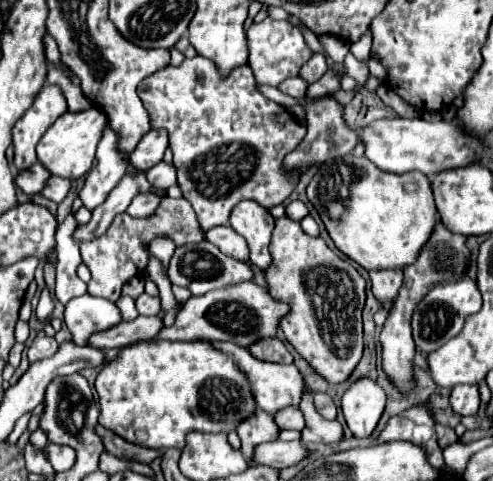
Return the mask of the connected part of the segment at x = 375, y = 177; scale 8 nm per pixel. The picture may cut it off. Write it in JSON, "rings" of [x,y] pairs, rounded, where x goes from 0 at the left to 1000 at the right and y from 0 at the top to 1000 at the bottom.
{"rings":[[[706,328],[706,337],[710,345],[718,345],[718,353],[726,353],[726,362],[734,362],[734,370],[726,370],[726,378],[714,378],[714,399],[710,412],[702,416],[702,445],[694,445],[686,462],[657,462],[682,516],[742,561],[819,557],[824,549],[836,549],[852,516],[872,495],[880,478],[880,462],[888,462],[888,437],[876,412],[872,374],[864,370],[864,362],[848,362],[848,358],[832,358],[832,362],[775,358],[763,345],[755,345],[742,328]]]}

